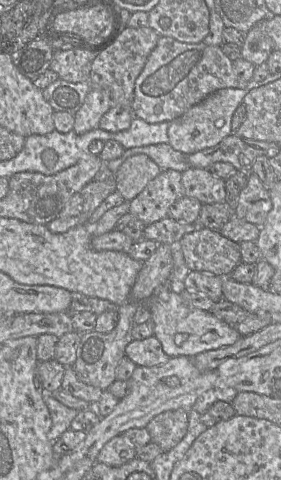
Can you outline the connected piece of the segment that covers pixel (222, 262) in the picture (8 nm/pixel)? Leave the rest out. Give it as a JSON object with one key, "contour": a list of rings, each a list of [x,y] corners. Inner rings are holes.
{"contour":[[[197,228],[185,234],[177,247],[190,271],[229,277],[242,262],[240,244],[223,237],[217,230]]]}

